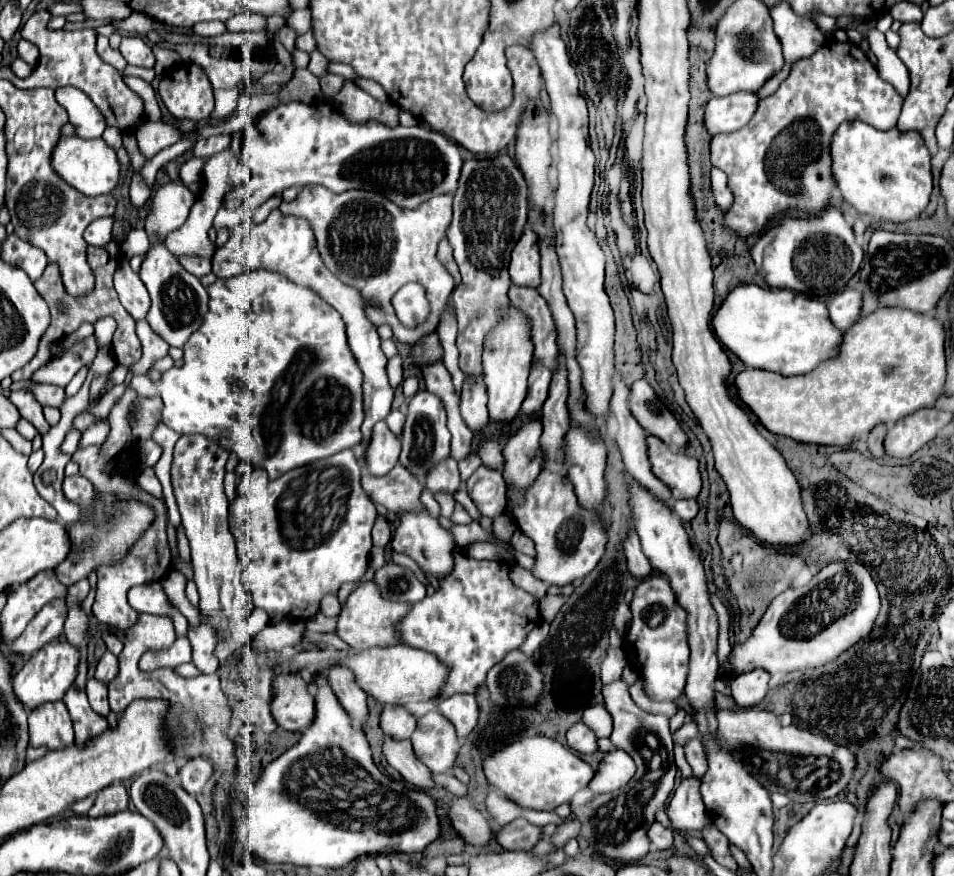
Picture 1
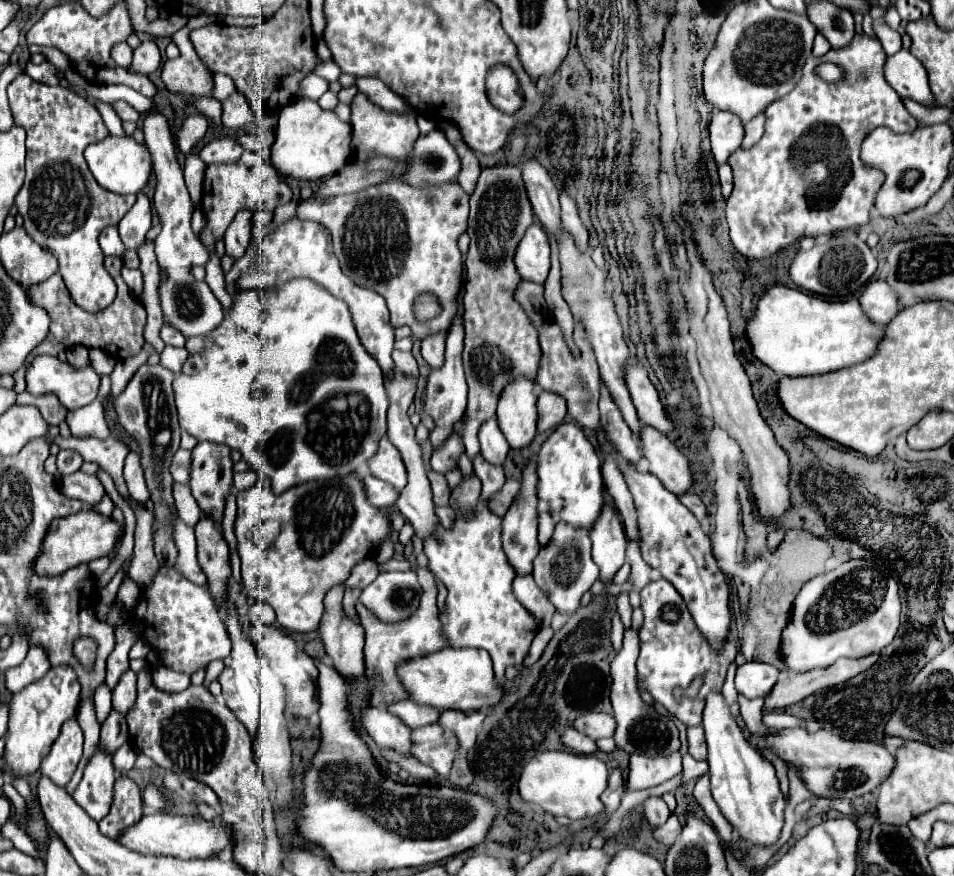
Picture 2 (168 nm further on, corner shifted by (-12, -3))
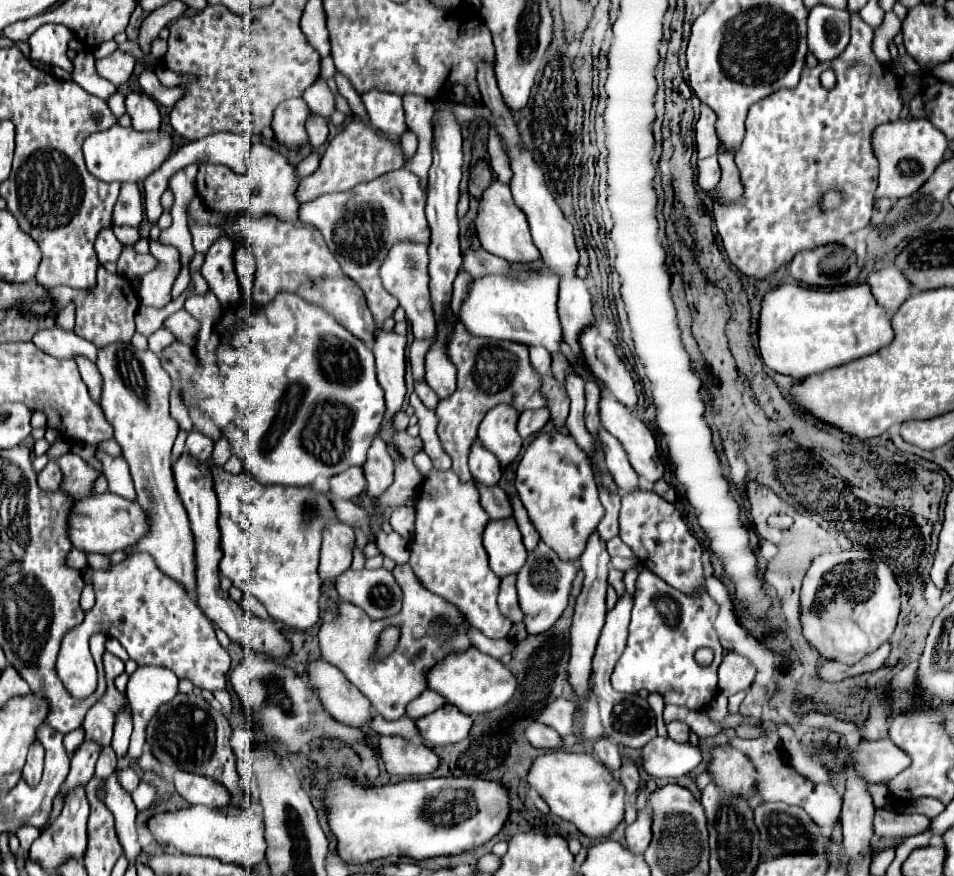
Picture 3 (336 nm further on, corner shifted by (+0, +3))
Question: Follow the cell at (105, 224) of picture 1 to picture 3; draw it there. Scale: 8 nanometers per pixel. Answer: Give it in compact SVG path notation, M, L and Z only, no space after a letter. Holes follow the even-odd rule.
M107 228L107 230L103 230L97 236L95 250L97 250L97 256L99 256L99 262L101 264L105 264L105 262L117 262L119 260L119 254L123 250L123 244L115 238L113 230Z

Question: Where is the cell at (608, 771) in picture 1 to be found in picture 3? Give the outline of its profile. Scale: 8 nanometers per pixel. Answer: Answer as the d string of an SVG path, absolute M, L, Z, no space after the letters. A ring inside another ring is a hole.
M653 738L643 752L643 770L651 778L681 778L701 762L699 744L675 742L671 738Z

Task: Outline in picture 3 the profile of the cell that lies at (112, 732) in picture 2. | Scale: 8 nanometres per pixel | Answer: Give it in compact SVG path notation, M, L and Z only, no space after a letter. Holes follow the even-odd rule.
M83 742L79 746L79 750L73 754L71 758L71 770L61 786L61 796L65 800L65 796L69 792L73 792L77 786L87 786L87 782L93 778L93 770L95 770L95 762L99 758L101 746L95 742Z

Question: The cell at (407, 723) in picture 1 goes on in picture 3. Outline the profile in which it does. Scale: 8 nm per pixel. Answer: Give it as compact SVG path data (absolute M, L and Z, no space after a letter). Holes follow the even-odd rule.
M425 690L425 694L421 694L419 698L415 698L409 706L407 706L407 716L417 720L425 714L431 714L433 710L441 708L445 704L445 698L439 694L439 692L433 692L433 690Z

